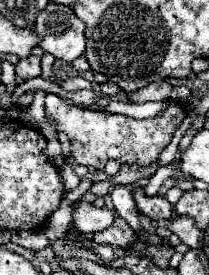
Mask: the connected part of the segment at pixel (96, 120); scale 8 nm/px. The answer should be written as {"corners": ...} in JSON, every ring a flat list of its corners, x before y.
{"corners":[[47,93,45,113,49,123,65,133,71,139,71,151,77,163,85,167,103,169,107,161,119,161,123,165,149,165,157,161,157,155,169,145,175,129,187,115,187,109,181,103,171,103,157,117,149,119,131,119,125,115,91,109,81,109,69,103,61,103,61,97]]}

